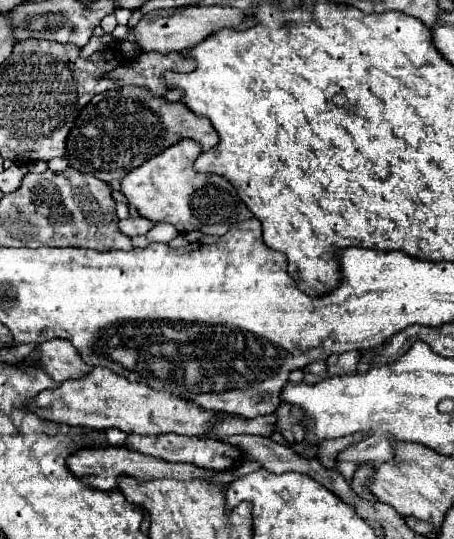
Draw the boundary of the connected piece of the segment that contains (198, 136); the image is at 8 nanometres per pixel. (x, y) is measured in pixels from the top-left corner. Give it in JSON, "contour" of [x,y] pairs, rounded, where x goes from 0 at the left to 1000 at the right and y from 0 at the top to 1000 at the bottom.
{"contour":[[[282,158],[211,176],[176,206],[145,258],[145,295],[154,310],[242,340],[251,332],[264,336],[282,317],[308,310],[322,295],[405,254],[441,265],[445,280],[480,265],[480,250],[471,236],[463,236],[463,224],[427,217],[405,191],[370,191],[357,180],[335,180],[317,161]]]}

